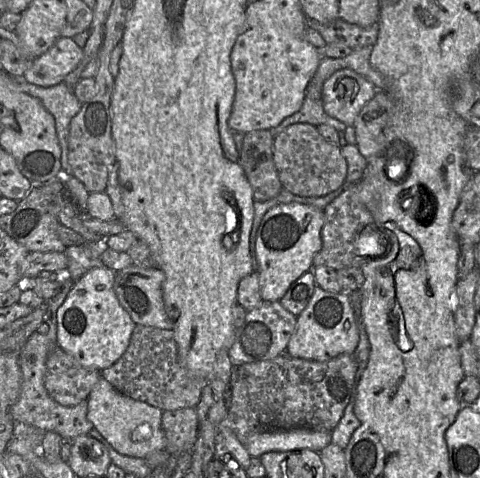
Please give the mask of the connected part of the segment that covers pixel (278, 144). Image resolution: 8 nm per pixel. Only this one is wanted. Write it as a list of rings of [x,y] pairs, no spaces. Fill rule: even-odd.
[[[296,123],[274,138],[273,159],[282,187],[300,197],[321,197],[340,188],[347,175],[341,147],[324,140],[314,125]]]

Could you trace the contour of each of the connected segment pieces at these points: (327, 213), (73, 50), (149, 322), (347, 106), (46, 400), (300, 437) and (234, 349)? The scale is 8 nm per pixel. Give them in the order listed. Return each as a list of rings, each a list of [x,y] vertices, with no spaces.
[[[357,183],[349,185],[324,209],[324,225],[321,230],[322,248],[313,258],[313,268],[325,266],[334,270],[343,268],[359,268],[374,259],[357,254],[355,242],[365,227],[379,230],[374,218],[366,206],[361,202]]]
[[[61,36],[45,53],[33,60],[23,79],[43,87],[60,84],[77,67],[82,57],[83,48],[72,38]]]
[[[131,265],[116,272],[114,291],[120,305],[137,325],[172,330],[173,324],[166,314],[162,296],[165,274],[159,268],[142,268]]]
[[[343,68],[328,77],[322,88],[322,102],[326,114],[353,126],[359,112],[376,94],[377,88],[364,76]]]
[[[35,331],[28,338],[27,343],[20,353],[20,367],[22,372],[22,386],[18,401],[10,407],[9,411],[14,420],[32,425],[45,432],[55,432],[64,441],[73,441],[79,436],[89,435],[93,424],[87,419],[88,403],[82,401],[76,406],[67,407],[54,401],[48,394],[44,378],[46,373],[46,361],[52,352],[52,342],[42,334]]]
[[[297,427],[289,430],[256,431],[246,439],[245,449],[254,458],[268,452],[308,449],[320,453],[332,441],[332,431]]]
[[[262,301],[258,307],[247,312],[243,325],[235,331],[235,339],[228,352],[231,364],[237,367],[267,361],[285,353],[296,323],[297,316],[287,311],[279,301]]]

